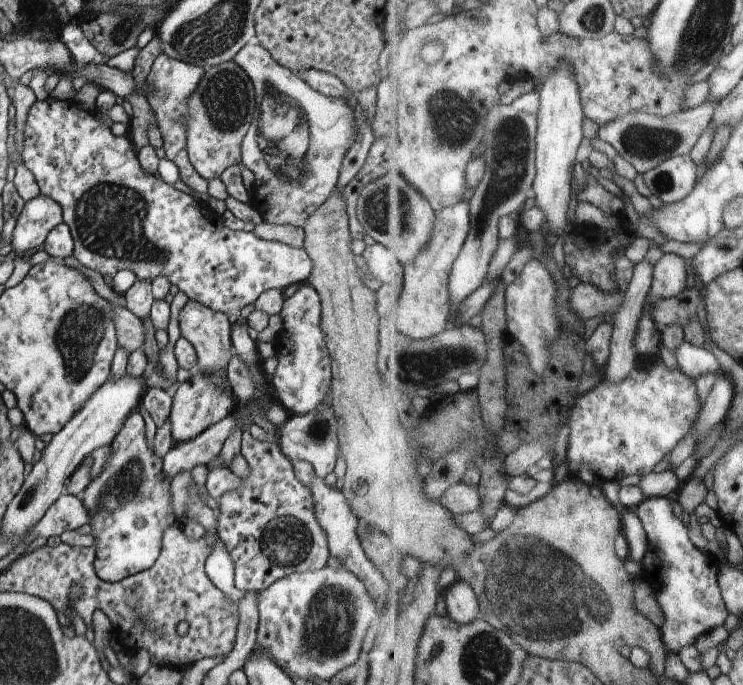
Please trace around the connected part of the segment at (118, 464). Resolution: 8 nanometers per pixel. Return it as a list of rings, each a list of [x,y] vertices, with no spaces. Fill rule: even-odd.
[[[138,410],[129,416],[110,446],[107,464],[98,479],[84,490],[81,499],[91,514],[92,533],[96,535],[93,566],[97,576],[118,583],[154,565],[161,552],[165,529],[178,518],[171,506],[171,480],[163,476],[162,457],[146,445],[144,416]],[[138,518],[144,519],[142,526],[136,526]]]

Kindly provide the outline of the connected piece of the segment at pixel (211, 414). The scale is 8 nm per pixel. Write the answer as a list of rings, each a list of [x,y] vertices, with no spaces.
[[[195,370],[188,382],[178,384],[173,395],[173,406],[168,422],[175,443],[196,438],[206,428],[217,424],[236,410],[237,402],[232,390],[228,388],[226,371],[221,371],[218,375],[210,377]]]

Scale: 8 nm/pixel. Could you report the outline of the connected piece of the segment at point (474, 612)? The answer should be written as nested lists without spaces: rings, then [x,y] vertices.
[[[457,579],[445,591],[445,598],[448,603],[448,614],[459,624],[469,624],[483,616],[480,598],[467,581]]]

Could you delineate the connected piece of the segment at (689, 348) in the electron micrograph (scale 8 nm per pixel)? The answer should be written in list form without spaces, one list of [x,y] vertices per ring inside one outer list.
[[[686,342],[676,354],[681,370],[694,380],[700,380],[706,374],[721,373],[722,362],[720,362],[720,358],[706,348]]]

